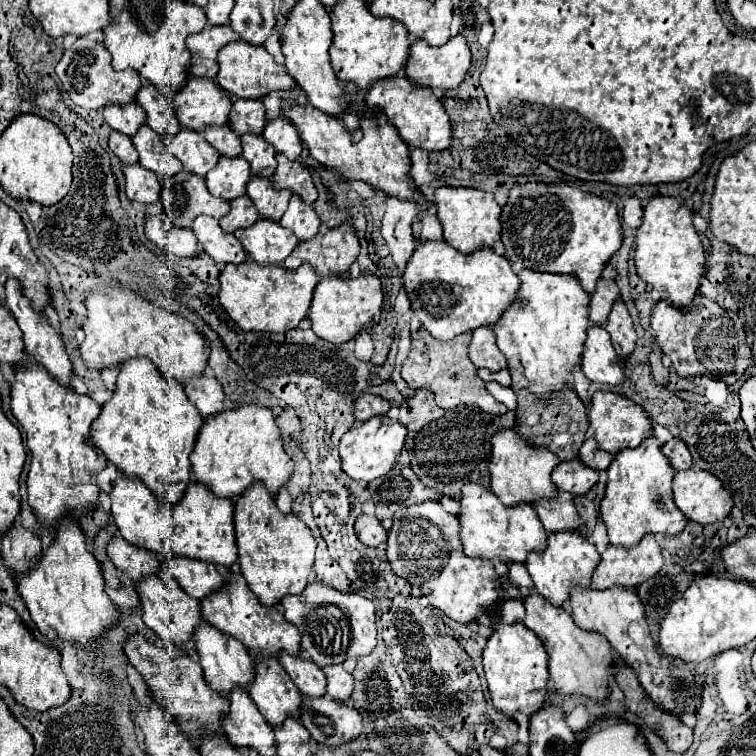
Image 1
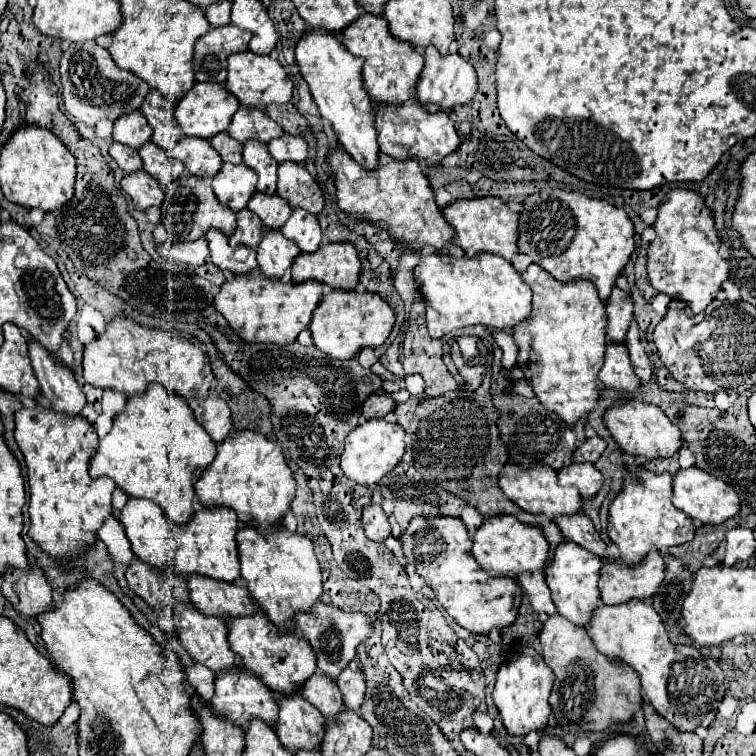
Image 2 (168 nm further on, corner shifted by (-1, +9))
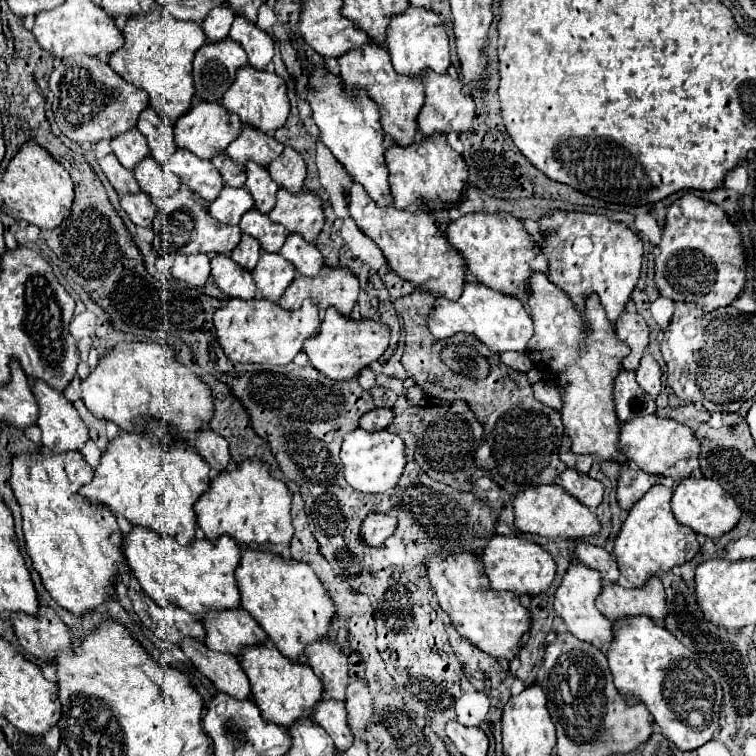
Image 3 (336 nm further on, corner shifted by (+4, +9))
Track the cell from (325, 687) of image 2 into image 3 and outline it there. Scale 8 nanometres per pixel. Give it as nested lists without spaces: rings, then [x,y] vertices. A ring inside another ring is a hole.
[[[321,700],[319,706],[313,710],[313,720],[325,728],[325,732],[333,738],[335,748],[339,752],[345,752],[351,746],[353,734],[347,724],[347,710],[343,702],[337,700]]]

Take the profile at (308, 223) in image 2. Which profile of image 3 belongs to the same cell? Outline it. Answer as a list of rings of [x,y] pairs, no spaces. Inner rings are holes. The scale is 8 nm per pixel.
[[[287,236],[281,252],[287,262],[291,262],[301,276],[317,276],[323,268],[323,256],[315,244],[307,244],[299,236]]]

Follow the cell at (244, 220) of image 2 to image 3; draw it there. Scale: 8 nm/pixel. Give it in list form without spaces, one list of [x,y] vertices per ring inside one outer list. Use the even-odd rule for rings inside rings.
[[[245,234],[241,238],[241,244],[231,252],[231,260],[235,264],[239,264],[247,272],[251,272],[255,268],[259,256],[261,256],[259,242],[255,238],[251,238],[251,236],[245,236]]]

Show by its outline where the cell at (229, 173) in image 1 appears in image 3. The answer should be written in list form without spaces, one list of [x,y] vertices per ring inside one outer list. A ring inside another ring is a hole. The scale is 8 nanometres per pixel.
[[[225,186],[217,200],[209,206],[209,214],[223,222],[223,224],[239,224],[243,212],[249,212],[253,208],[253,198],[245,188],[231,188]]]

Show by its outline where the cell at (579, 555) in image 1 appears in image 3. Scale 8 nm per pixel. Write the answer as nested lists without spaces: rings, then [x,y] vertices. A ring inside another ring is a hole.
[[[571,564],[561,586],[557,588],[555,592],[555,612],[563,618],[563,622],[567,624],[567,630],[583,640],[583,642],[589,642],[593,644],[595,648],[599,650],[607,650],[609,642],[613,640],[613,626],[611,622],[597,610],[595,606],[595,600],[597,600],[597,594],[601,592],[601,578],[599,578],[599,572],[591,570],[591,568],[585,568],[583,564]]]

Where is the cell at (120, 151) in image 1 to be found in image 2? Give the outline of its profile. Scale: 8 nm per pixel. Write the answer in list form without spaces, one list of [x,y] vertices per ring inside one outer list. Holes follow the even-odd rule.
[[[112,142],[110,156],[118,162],[118,166],[124,170],[124,174],[130,174],[130,172],[136,172],[142,168],[142,160],[140,160],[138,152],[132,152],[132,148],[124,148],[124,144]]]

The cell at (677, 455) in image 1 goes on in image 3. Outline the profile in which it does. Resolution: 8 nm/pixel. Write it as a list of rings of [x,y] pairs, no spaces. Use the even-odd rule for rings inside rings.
[[[623,470],[619,484],[617,484],[617,504],[621,510],[629,510],[637,500],[641,500],[647,490],[655,484],[655,480],[661,480],[661,476],[645,474],[643,470]]]

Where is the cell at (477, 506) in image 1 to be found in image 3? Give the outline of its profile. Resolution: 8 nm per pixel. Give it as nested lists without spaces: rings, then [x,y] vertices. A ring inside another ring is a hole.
[[[493,536],[487,544],[487,548],[481,554],[485,574],[491,582],[491,590],[495,592],[513,592],[513,594],[527,594],[527,596],[539,596],[547,592],[551,586],[557,564],[551,558],[549,552],[545,552],[539,544],[531,544],[517,536]]]

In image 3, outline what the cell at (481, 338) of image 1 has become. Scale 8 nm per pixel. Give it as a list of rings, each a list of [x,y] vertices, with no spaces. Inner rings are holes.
[[[505,352],[505,354],[501,354],[501,362],[505,362],[507,366],[511,366],[511,368],[519,372],[529,372],[529,370],[533,370],[531,358],[529,358],[525,352]]]

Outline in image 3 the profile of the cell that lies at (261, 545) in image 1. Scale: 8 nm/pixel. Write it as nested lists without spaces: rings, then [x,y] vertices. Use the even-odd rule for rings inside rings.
[[[245,548],[235,578],[241,592],[241,606],[259,622],[285,658],[299,662],[309,642],[323,640],[329,634],[337,610],[307,564],[283,560],[271,552],[253,552]]]

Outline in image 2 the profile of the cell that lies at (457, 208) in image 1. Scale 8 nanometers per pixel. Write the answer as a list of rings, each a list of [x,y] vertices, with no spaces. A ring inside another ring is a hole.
[[[484,196],[484,198],[458,198],[452,204],[448,204],[442,214],[446,216],[446,220],[454,226],[456,236],[454,242],[458,246],[462,246],[462,250],[468,256],[476,256],[480,252],[492,252],[498,254],[506,260],[510,260],[518,248],[516,248],[516,240],[518,240],[518,214],[512,212],[504,200],[496,198],[496,196]]]

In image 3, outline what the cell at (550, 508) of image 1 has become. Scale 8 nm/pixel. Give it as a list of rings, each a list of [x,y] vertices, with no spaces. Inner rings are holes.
[[[579,542],[575,554],[577,554],[577,560],[583,562],[587,568],[595,568],[601,574],[601,580],[605,582],[619,580],[617,562],[611,558],[611,554],[605,548],[595,546],[591,542]]]

